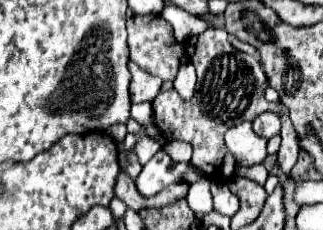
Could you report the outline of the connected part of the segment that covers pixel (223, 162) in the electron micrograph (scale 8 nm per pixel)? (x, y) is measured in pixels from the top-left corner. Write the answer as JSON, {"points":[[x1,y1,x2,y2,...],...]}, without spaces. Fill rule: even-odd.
{"points":[[206,30,196,38,194,52,188,54,188,60,194,64,198,74,198,84,194,96,184,102,178,98,176,90,160,92,152,102,154,120,158,128,164,132,166,140,184,140,194,146,192,164,200,168,200,172,208,180,230,180,236,170,236,160,228,152,224,144,224,132,240,122,252,122,260,112,276,112,282,118,284,134,282,134,282,150,278,154,278,166,284,174,290,174,292,166,298,160,298,134,290,122,288,110,280,102,268,102,264,98,264,90,268,86,262,64,244,52,234,50,228,40,228,32,224,30,224,38,214,36,214,30]]}

